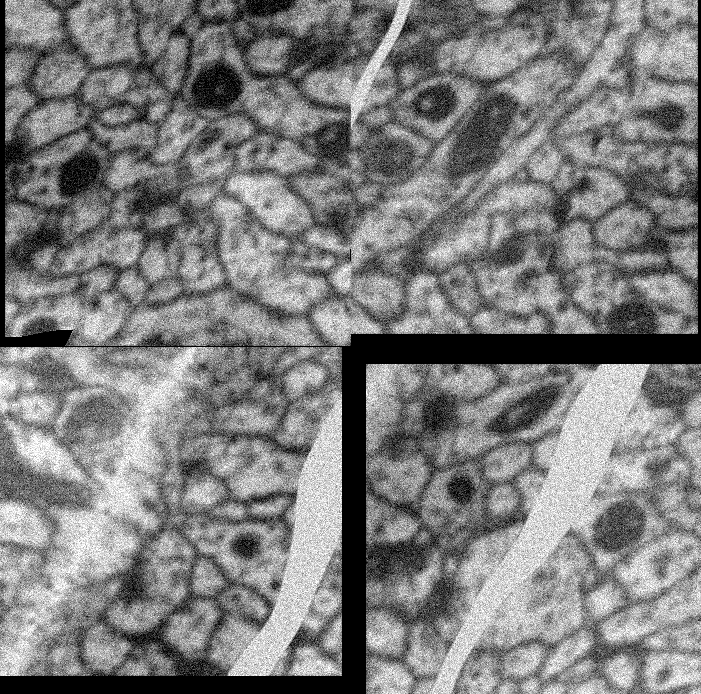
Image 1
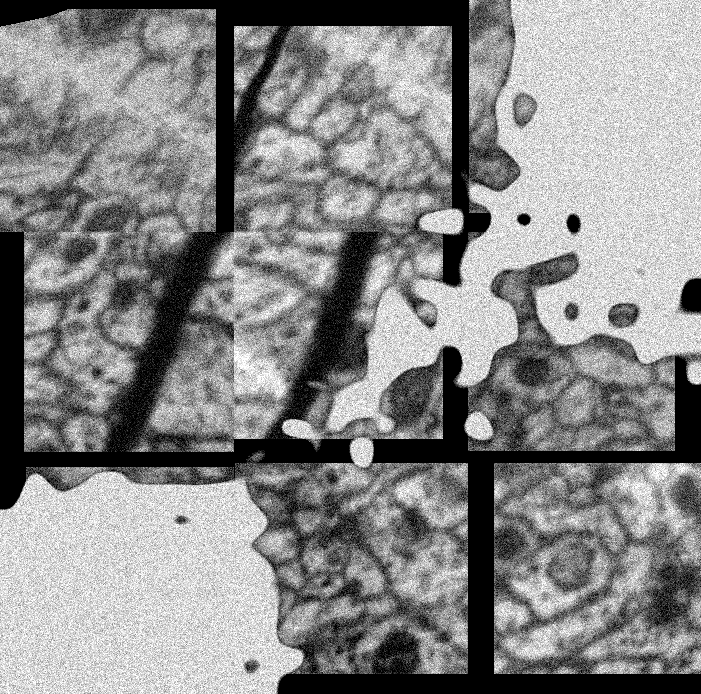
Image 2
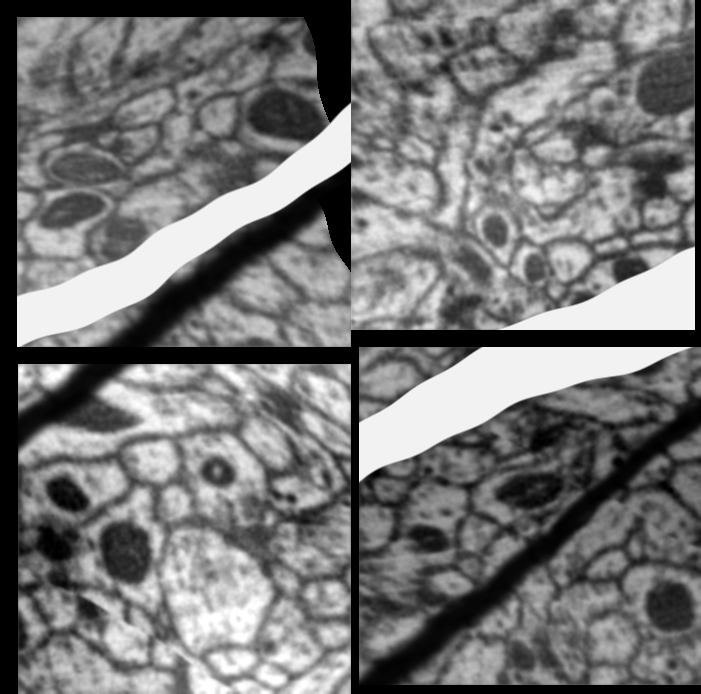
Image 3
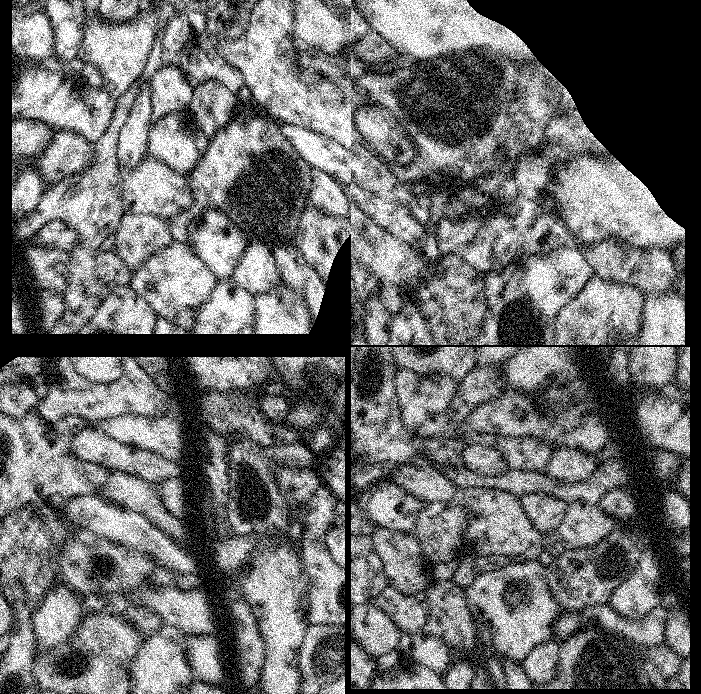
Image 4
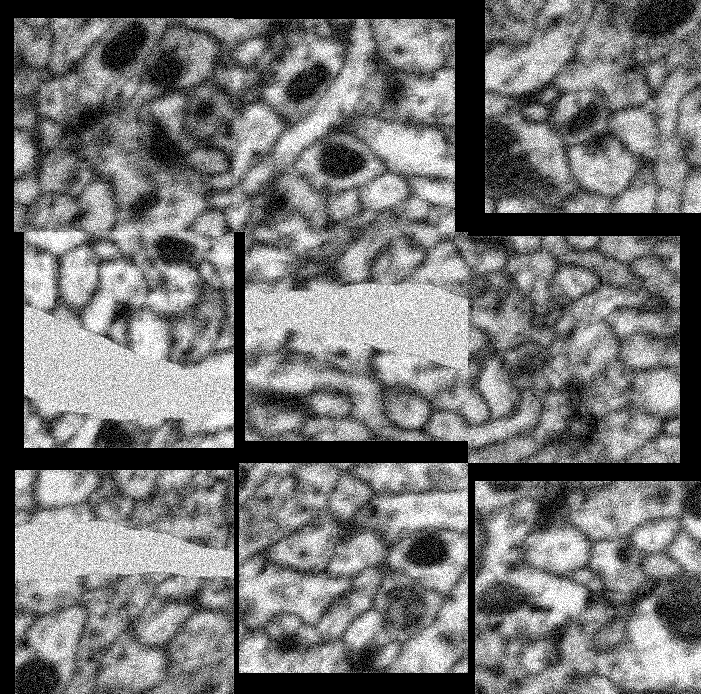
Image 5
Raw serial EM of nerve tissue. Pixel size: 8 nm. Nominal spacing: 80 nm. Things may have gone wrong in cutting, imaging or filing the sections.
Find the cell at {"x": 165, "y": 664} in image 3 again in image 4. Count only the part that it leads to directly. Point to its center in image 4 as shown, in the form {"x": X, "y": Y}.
{"x": 542, "y": 663}

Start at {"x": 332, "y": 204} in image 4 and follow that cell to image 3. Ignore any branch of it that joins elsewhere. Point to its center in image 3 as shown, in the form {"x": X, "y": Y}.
{"x": 218, "y": 117}

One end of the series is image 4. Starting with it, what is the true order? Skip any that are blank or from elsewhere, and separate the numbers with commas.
4, 5, 2, 1, 3

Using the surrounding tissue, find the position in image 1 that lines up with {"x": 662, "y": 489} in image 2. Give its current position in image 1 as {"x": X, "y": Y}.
{"x": 60, "y": 166}

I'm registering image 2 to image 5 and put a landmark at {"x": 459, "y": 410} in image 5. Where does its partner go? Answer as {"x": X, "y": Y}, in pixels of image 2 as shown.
{"x": 403, "y": 187}

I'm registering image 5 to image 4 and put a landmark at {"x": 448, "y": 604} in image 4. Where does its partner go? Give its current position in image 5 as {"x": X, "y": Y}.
{"x": 552, "y": 451}

